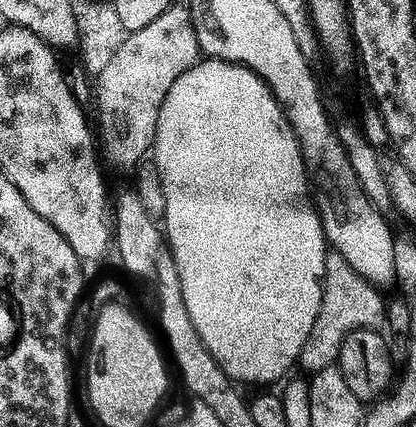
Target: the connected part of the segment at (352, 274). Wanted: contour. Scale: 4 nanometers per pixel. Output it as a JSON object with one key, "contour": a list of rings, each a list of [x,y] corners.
{"contour":[[[329,253],[326,258],[325,276],[320,316],[313,324],[312,335],[302,350],[300,364],[310,374],[331,369],[341,356],[342,346],[354,331],[381,331],[387,327],[387,305],[375,287],[362,276],[342,256]]]}

